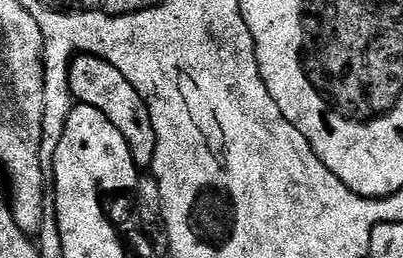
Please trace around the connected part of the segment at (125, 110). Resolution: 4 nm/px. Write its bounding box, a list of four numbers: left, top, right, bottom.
[67,54,157,168]

